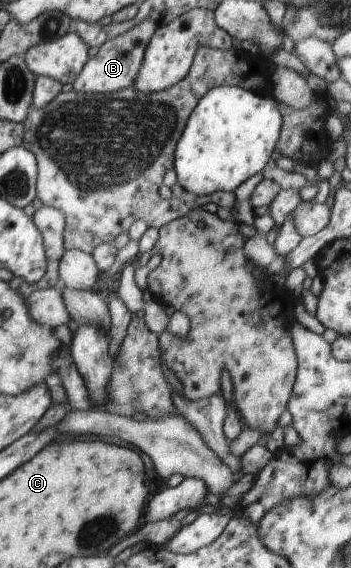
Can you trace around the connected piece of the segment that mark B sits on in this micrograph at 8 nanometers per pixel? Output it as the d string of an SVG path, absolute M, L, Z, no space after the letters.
M144 19L129 31L118 35L116 38L104 43L98 53L90 58L84 65L80 75L73 83L73 91L76 93L92 93L92 95L106 95L124 90L132 86L132 81L138 75L138 69L142 65L144 53L150 44L152 35L157 31L158 25L153 19Z

